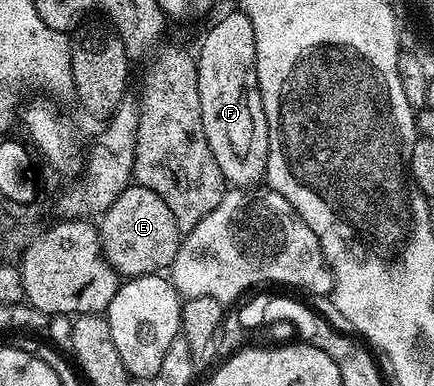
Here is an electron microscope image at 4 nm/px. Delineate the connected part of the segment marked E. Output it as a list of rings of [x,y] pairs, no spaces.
[[[137,184],[126,186],[124,192],[116,196],[116,200],[100,215],[97,228],[98,237],[102,239],[102,254],[112,269],[126,280],[169,271],[184,237],[168,204],[164,204],[152,188]]]

